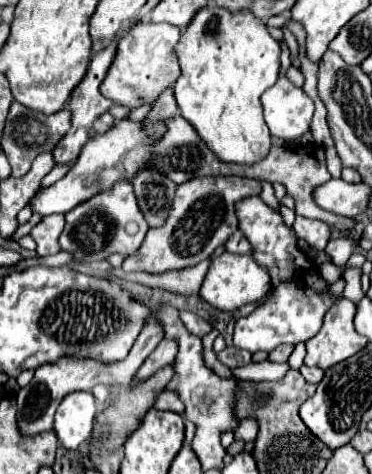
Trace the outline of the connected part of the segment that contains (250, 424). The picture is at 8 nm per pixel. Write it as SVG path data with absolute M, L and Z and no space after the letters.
M244 418L242 422L240 422L240 426L238 426L238 430L234 432L234 438L238 440L244 440L244 442L250 442L250 440L254 440L256 438L256 430L258 430L258 426L256 426L256 418Z

